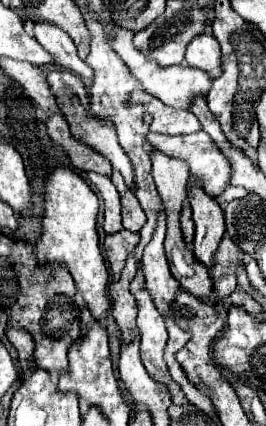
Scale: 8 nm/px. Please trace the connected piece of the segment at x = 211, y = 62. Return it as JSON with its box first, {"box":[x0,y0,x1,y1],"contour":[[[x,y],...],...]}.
{"box":[185,34,221,78],"contour":[[[199,34],[189,42],[185,60],[189,66],[205,70],[211,78],[221,76],[221,50],[211,34]]]}

